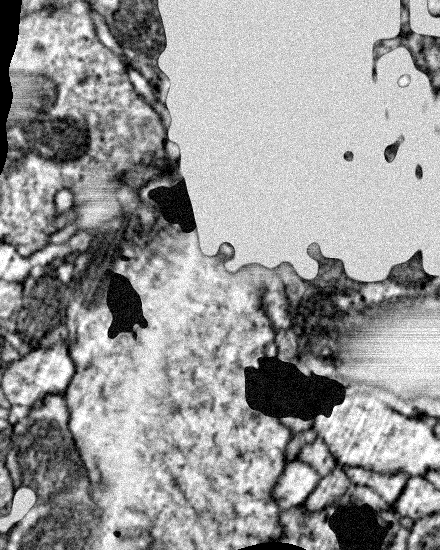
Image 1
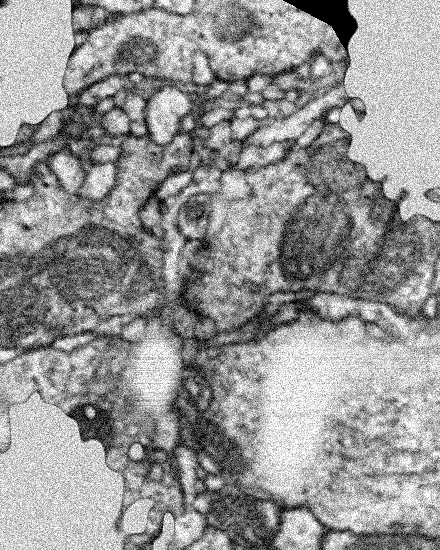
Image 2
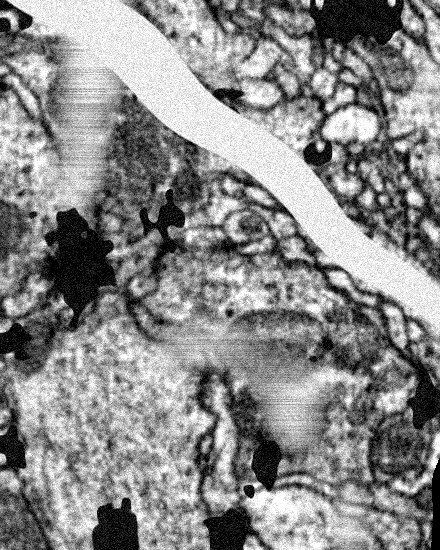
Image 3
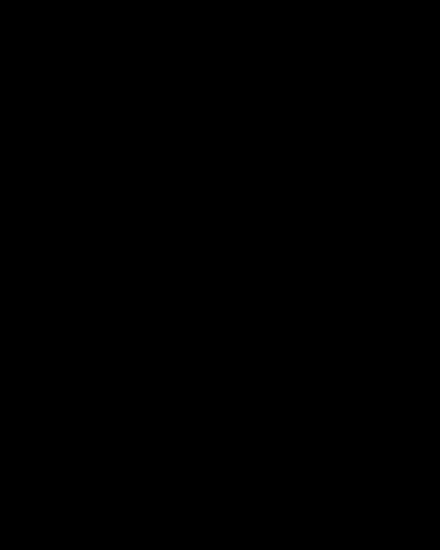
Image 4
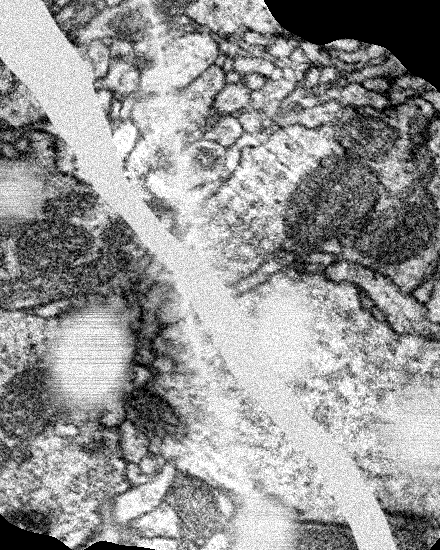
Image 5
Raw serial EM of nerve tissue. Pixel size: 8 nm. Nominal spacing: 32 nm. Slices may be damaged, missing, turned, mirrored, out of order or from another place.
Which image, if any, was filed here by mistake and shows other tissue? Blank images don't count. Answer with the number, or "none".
none

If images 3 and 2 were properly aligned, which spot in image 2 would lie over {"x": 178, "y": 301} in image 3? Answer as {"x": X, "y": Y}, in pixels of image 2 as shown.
{"x": 235, "y": 305}

